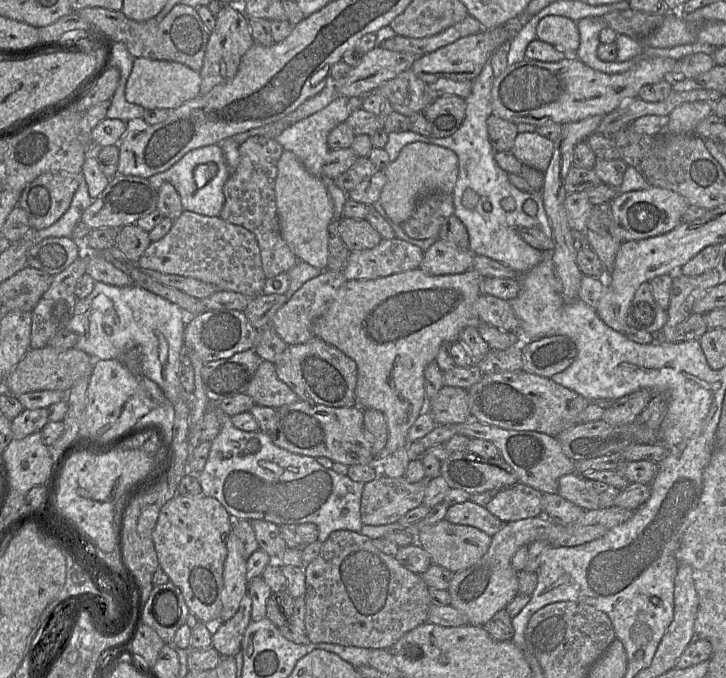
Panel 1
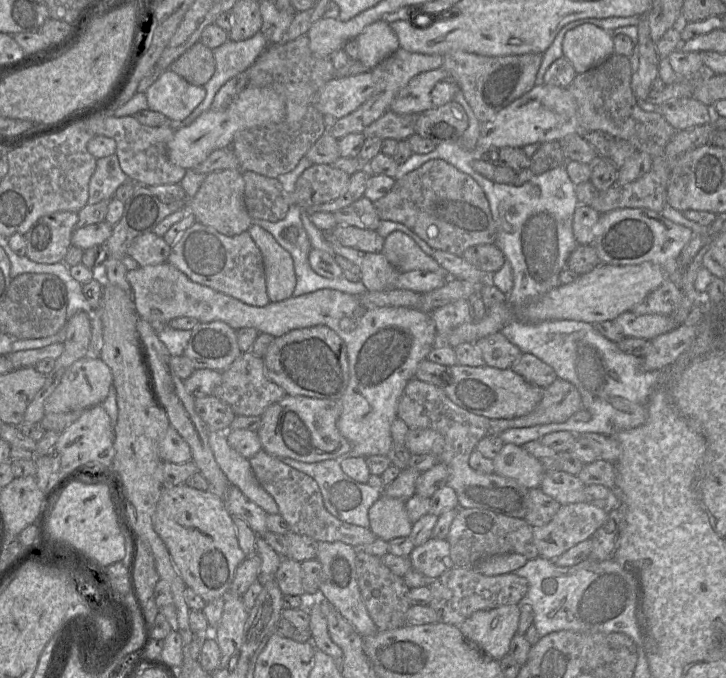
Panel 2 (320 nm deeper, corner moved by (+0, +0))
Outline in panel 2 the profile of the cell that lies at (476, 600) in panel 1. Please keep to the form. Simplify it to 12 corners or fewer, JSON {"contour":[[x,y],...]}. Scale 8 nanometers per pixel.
{"contour":[[519,605],[474,612],[459,629],[489,658],[509,654]]}

